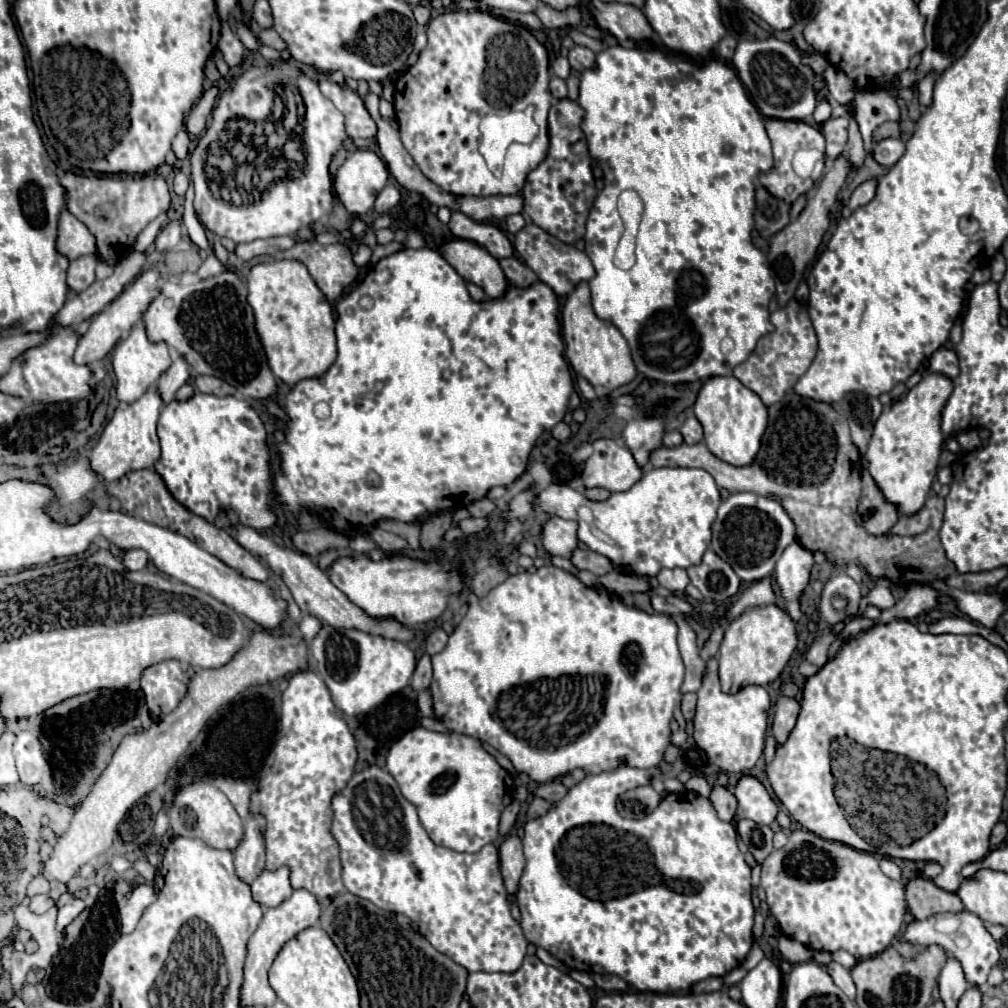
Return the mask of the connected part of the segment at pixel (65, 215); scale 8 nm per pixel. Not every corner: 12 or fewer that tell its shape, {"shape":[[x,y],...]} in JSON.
{"shape":[[67,209],[59,213],[57,251],[73,261],[95,255],[95,237]]}

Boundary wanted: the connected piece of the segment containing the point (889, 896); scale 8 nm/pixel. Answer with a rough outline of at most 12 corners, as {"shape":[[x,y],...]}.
{"shape":[[797,829],[761,867],[779,927],[867,959],[907,913],[865,851]]}

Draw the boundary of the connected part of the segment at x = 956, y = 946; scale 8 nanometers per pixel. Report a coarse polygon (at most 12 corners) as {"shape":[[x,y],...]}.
{"shape":[[969,911],[907,925],[899,943],[945,947],[979,989],[997,941]]}

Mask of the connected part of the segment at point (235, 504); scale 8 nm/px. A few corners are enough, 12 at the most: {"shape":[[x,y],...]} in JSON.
{"shape":[[247,401],[161,409],[169,493],[213,523],[271,531],[267,429]]}

